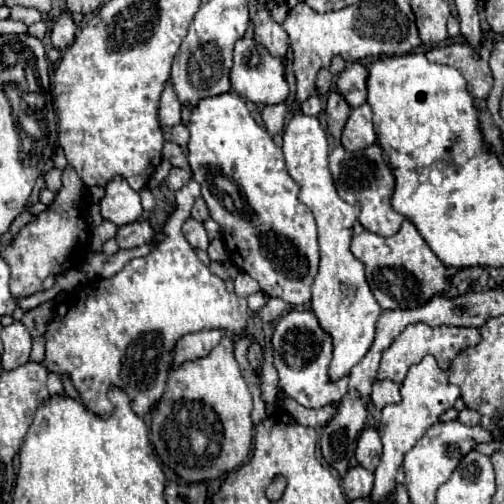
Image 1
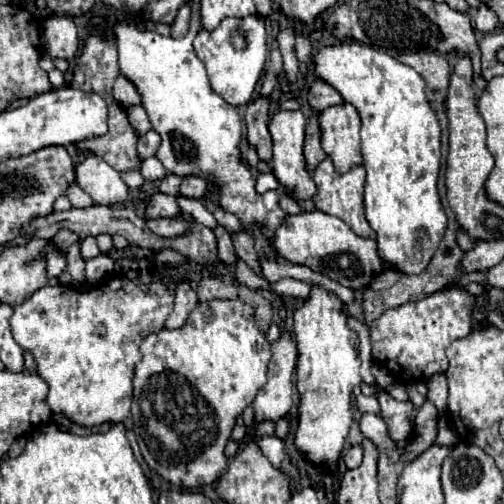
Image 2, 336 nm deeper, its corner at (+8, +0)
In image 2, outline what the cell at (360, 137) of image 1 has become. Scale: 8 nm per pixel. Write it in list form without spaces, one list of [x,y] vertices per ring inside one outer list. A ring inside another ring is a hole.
[[[350,103],[334,105],[324,109],[318,115],[318,125],[320,125],[320,143],[326,155],[332,159],[336,173],[346,173],[350,167],[362,163],[362,153],[360,153],[360,115]]]

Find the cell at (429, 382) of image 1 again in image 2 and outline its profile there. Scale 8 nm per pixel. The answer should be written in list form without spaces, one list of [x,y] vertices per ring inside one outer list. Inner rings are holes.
[[[358,395],[356,397],[356,407],[360,413],[374,413],[374,415],[380,415],[380,405],[378,405],[378,399],[376,397],[368,397],[368,395]]]

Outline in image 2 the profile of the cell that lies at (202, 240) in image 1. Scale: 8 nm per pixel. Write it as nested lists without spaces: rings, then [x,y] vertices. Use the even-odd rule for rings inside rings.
[[[154,193],[146,205],[146,219],[160,219],[160,217],[178,217],[180,207],[176,199],[164,193]]]

